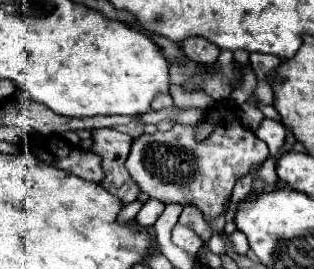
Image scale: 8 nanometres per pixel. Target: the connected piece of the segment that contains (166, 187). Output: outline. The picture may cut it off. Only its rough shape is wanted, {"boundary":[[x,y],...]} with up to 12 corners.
{"boundary":[[218,104],[220,126],[134,138],[126,170],[164,204],[222,214],[268,146]]}

